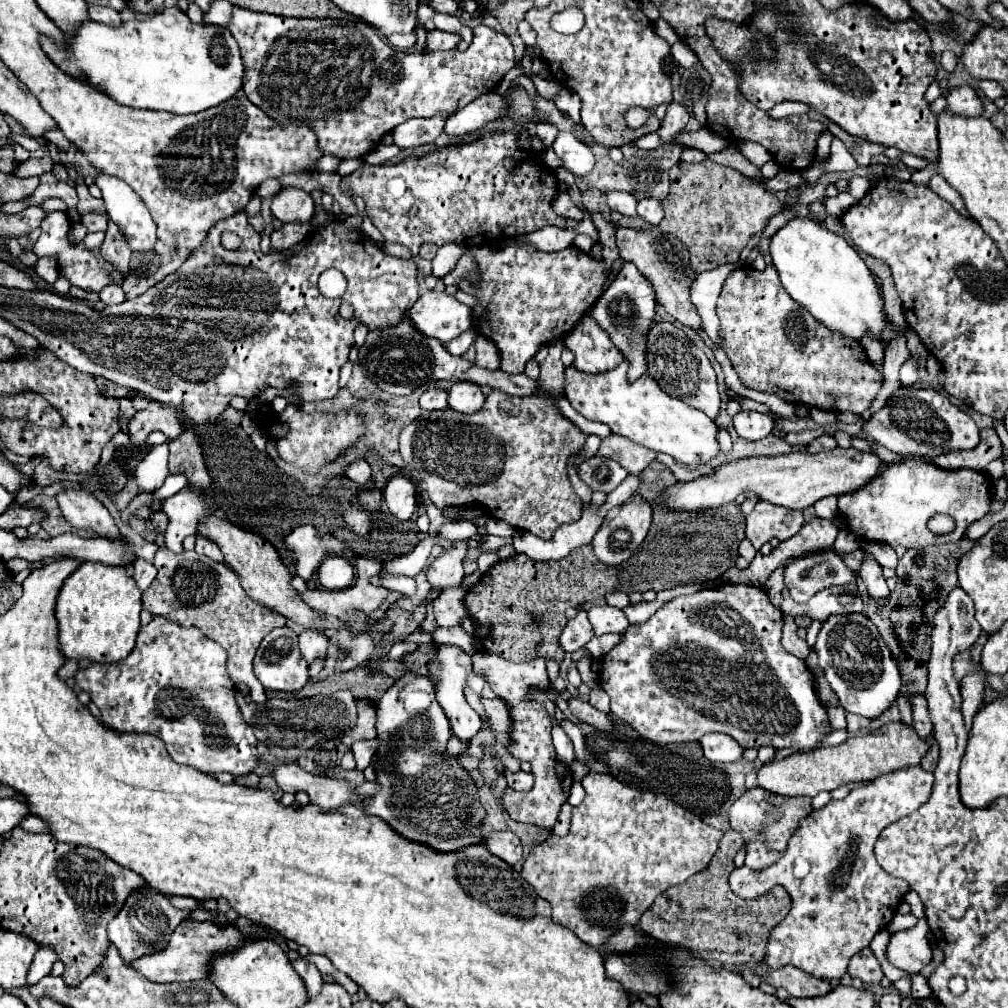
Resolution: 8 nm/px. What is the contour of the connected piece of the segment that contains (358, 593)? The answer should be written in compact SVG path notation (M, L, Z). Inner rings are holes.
M359 557L355 585L343 591L309 589L307 593L303 593L303 599L309 607L315 607L317 611L323 611L325 615L333 615L333 617L353 617L357 613L371 615L391 595L391 589L371 585L369 579L379 571L381 571L379 559Z

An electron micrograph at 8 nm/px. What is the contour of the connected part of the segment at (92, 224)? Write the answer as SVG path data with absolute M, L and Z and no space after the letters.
M93 213L93 215L83 215L81 223L87 227L87 231L95 233L95 231L107 231L107 215L103 213Z

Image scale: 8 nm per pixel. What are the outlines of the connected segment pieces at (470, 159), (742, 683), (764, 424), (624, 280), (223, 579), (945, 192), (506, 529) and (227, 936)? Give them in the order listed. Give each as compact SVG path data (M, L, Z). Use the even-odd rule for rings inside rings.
M503 131L485 135L481 141L469 145L453 145L441 151L431 151L425 157L407 157L397 165L371 165L361 161L359 169L341 177L341 191L345 195L361 197L365 201L367 217L379 229L387 243L405 245L411 255L419 253L421 243L431 241L437 247L445 243L457 243L465 247L493 245L499 239L511 239L515 235L527 235L547 225L565 227L565 219L555 215L551 203L557 195L557 179L551 169L533 153L517 145L517 131Z
M723 583L721 587L707 589L707 591L697 591L697 593L689 595L689 597L675 597L675 599L667 601L647 623L643 623L643 625L629 625L629 629L625 629L625 639L603 657L599 683L611 697L611 713L617 719L629 723L643 739L649 739L649 741L659 743L659 745L683 743L683 741L699 741L703 735L719 731L719 733L729 733L745 749L749 749L749 747L763 747L763 745L771 745L775 749L787 749L789 747L789 749L797 749L797 751L815 749L815 747L821 745L821 739L827 737L833 731L833 727L829 723L827 707L817 697L811 671L807 669L803 659L787 653L781 647L781 633L783 633L783 613L781 613L779 607L775 607L769 601L769 595L765 593L763 587Z
M739 411L733 417L733 425L735 431L739 433L739 437L747 439L747 441L759 441L763 437L767 437L773 431L773 419L767 415L761 415L757 411Z
M623 261L617 277L609 285L609 289L599 297L599 301L593 307L593 317L599 321L603 331L607 331L615 343L625 355L625 359L631 361L627 381L633 383L637 381L645 371L647 371L647 361L645 361L645 335L653 323L655 315L655 291L651 283L641 275L641 271L629 263Z
M161 547L155 553L153 565L159 573L143 593L143 609L153 615L163 615L181 627L197 627L209 639L217 641L227 651L227 671L231 681L235 685L245 683L251 691L251 701L267 701L265 689L259 687L259 681L253 675L253 657L263 637L275 627L285 627L287 619L249 599L241 587L239 575L231 571L227 563L213 561L205 555L197 555L195 551L173 553L167 547Z
M935 175L935 177L931 177L929 179L929 183L927 183L939 197L943 197L943 199L947 199L949 203L953 203L955 205L955 209L961 213L961 215L967 215L967 211L965 211L965 207L963 207L963 201L961 201L961 197L957 195L957 191L943 179L943 177L939 177L939 175Z
M490 517L488 519L488 524L486 525L486 531L491 535L512 537L516 532L516 529L502 520L497 520L493 517Z
M183 921L171 935L169 945L163 951L147 953L135 961L129 963L131 969L139 971L145 979L153 983L165 983L165 981L193 981L193 979L205 979L207 977L207 959L215 955L215 951L227 951L231 945L237 945L245 935L237 931L233 925L219 927L213 921Z

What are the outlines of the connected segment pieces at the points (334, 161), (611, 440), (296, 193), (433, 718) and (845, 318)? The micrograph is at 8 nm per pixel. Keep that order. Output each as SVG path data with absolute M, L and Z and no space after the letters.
M327 155L327 157L321 157L319 161L317 161L319 165L317 165L317 169L315 171L303 171L305 175L315 175L315 173L321 173L321 171L329 171L329 173L335 173L337 171L337 165L339 165L339 159L337 157L331 157L331 155Z
M613 433L603 439L597 455L617 461L631 475L639 475L655 459L655 453L647 451L647 447L639 447L629 439L623 439L621 435Z
M285 187L273 197L271 211L283 223L309 223L315 203L309 193L295 187Z
M407 671L395 681L393 687L387 689L379 703L375 703L375 711L375 729L377 737L381 739L381 745L377 749L379 759L375 763L379 769L377 781L383 785L383 789L375 797L363 801L363 811L367 815L379 815L401 835L407 835L407 839L427 841L429 847L441 851L453 851L481 843L481 821L485 817L485 809L479 803L477 785L469 779L467 769L453 767L457 761L445 755L447 739L453 733L443 709L439 707L439 703L435 703L435 687L431 687L431 679L427 679L427 675L415 675Z
M793 217L785 223L783 229L779 229L771 239L771 257L773 265L779 271L781 283L785 291L803 305L819 323L823 323L827 329L837 331L849 339L861 339L863 333L871 333L877 341L883 341L883 329L887 329L887 317L883 309L883 295L881 287L877 285L873 273L867 269L859 253L845 241L845 237L835 235L827 231L827 227L821 221L815 221L811 217Z

